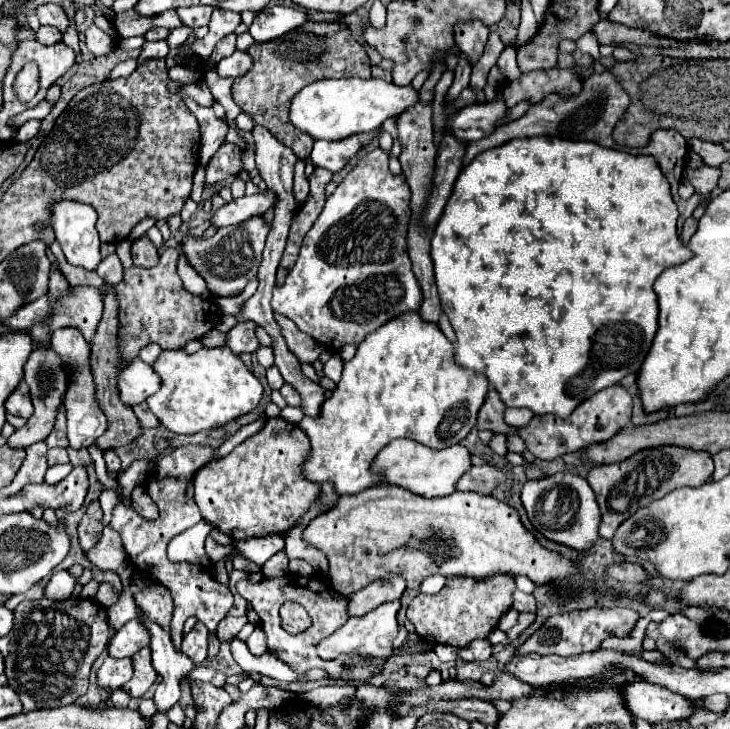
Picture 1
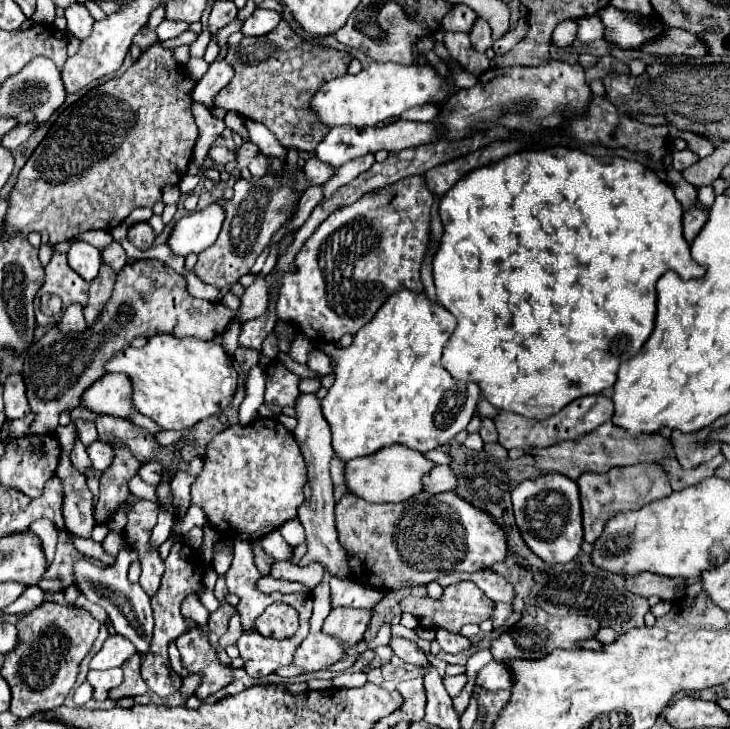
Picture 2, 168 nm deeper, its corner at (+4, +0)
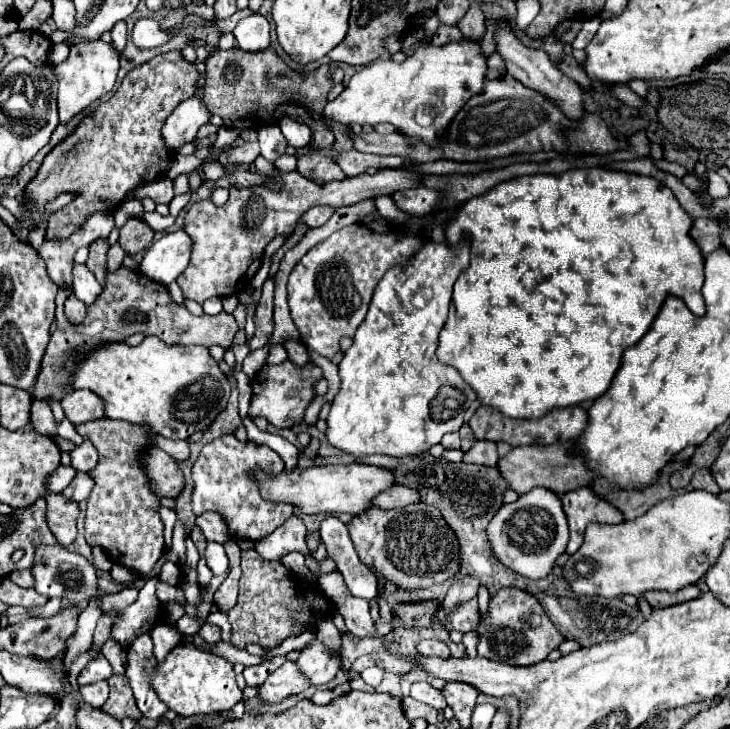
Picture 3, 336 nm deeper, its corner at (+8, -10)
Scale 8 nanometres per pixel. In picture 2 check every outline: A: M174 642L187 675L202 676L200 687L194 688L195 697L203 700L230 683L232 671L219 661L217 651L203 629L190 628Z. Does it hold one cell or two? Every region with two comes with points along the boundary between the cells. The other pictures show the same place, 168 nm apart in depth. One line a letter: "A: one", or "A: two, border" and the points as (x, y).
A: one

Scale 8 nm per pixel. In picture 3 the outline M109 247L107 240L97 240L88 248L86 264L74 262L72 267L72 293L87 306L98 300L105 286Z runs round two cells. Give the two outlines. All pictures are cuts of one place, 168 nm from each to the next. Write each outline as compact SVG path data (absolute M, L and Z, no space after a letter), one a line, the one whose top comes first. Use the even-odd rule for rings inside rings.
M97 240L88 248L89 258L86 261L87 267L102 286L105 286L108 273L107 252L109 247L107 240Z
M74 262L72 267L72 287L75 297L87 306L98 300L104 288L89 271L87 264L77 262Z

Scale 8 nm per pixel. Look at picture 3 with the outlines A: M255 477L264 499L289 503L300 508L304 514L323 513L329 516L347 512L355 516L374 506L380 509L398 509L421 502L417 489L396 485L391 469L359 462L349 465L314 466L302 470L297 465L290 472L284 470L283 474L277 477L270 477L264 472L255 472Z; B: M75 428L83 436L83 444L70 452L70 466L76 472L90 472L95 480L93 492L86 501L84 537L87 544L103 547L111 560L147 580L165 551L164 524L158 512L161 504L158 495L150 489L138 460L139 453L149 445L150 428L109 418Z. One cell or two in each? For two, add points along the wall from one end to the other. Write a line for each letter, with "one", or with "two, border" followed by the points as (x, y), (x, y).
A: two, border (395, 485), (381, 492), (372, 501), (374, 505)
B: two, border (83, 440), (87, 439), (93, 445), (99, 457), (90, 472)

